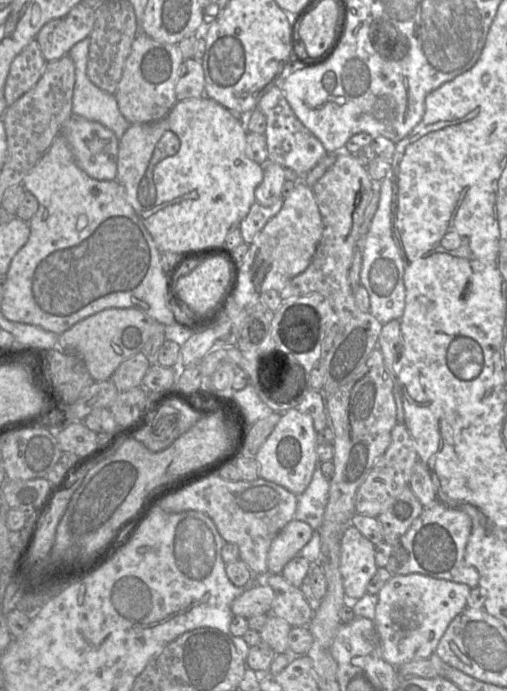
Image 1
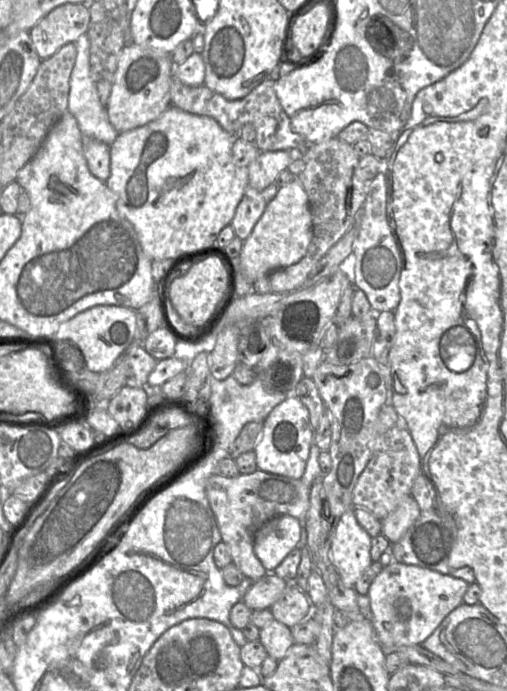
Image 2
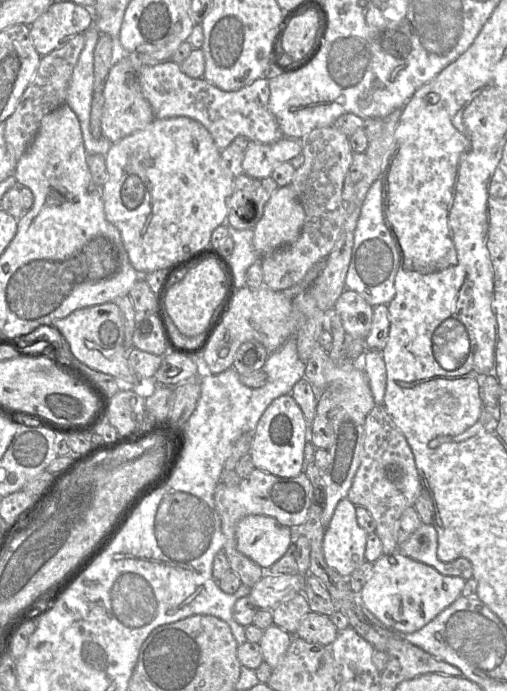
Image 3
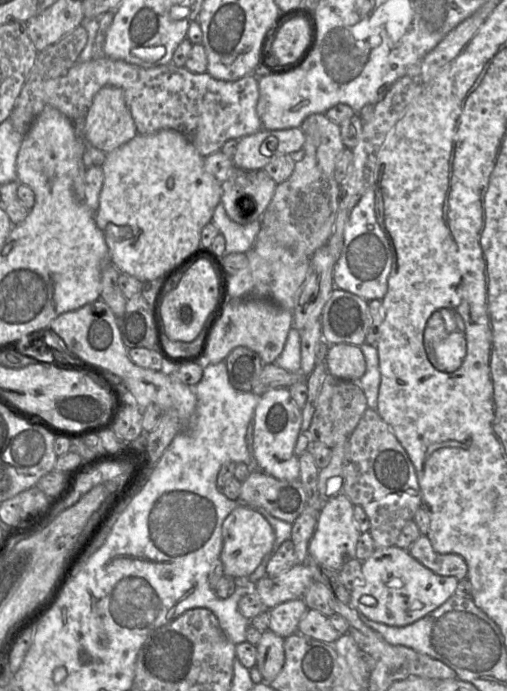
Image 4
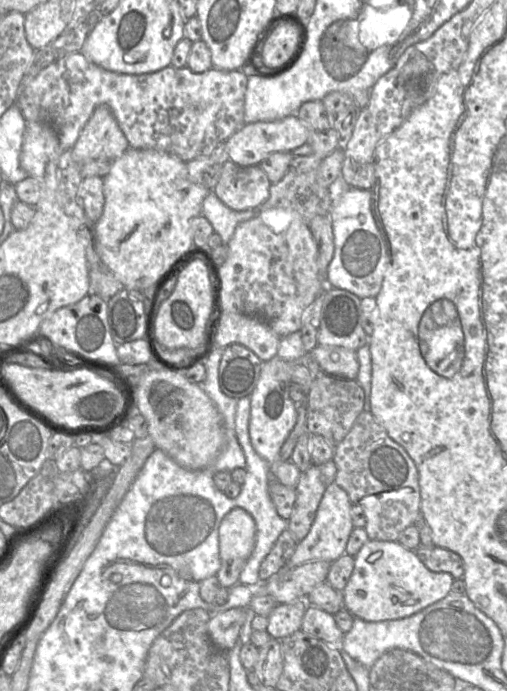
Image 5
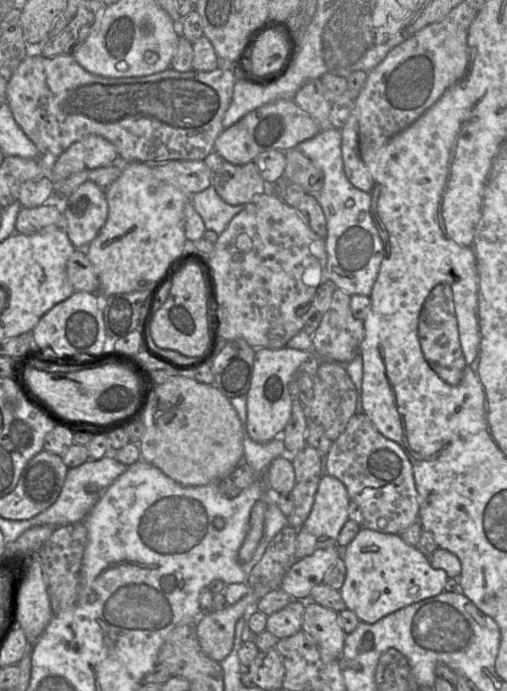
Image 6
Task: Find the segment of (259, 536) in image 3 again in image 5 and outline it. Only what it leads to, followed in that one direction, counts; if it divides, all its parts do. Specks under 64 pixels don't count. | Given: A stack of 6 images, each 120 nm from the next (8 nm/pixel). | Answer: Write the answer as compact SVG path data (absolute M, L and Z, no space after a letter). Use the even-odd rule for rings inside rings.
M234 508L219 526L221 566L216 577L222 587L239 583L240 573L255 547L256 525L253 517L242 508Z

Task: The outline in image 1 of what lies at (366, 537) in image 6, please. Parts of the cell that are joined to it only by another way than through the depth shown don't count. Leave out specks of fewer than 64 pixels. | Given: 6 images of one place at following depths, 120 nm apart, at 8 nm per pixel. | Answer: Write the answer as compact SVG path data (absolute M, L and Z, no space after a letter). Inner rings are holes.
M419 573L391 576L377 594L374 619L385 661L398 667L410 661L428 659L435 653L450 622L467 607L470 591L466 584Z

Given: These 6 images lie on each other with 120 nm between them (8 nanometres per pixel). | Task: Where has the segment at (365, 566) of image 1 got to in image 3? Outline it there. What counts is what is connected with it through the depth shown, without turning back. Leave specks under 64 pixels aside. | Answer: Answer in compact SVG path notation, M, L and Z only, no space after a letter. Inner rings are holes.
M348 498L340 500L323 537L323 554L327 565L343 577L349 577L357 567L367 561L367 536L368 533L357 522L355 505Z

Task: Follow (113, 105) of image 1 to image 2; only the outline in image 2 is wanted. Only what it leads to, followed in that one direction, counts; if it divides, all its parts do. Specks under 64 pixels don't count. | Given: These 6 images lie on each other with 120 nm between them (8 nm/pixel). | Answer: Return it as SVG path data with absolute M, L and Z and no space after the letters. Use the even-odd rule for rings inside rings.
M87 33L81 35L75 44L77 56L70 77L68 112L77 120L83 138L96 139L111 146L119 133L109 122L106 108L100 102L97 87L92 78L90 66L90 40Z

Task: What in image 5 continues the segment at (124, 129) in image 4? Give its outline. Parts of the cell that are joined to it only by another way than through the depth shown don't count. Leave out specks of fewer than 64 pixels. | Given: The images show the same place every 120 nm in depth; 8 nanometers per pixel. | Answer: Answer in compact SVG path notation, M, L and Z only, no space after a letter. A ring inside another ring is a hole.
M100 105L82 129L69 159L79 165L92 160L115 160L129 148L109 107Z

